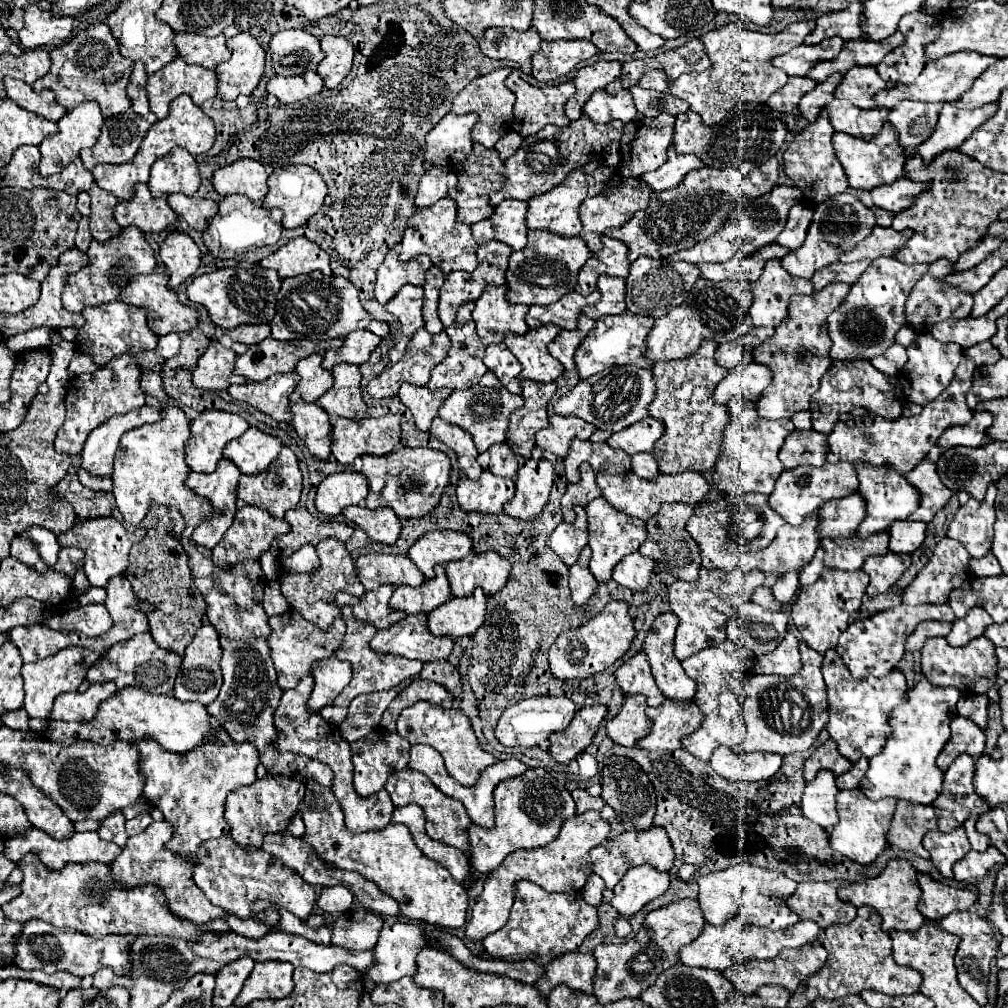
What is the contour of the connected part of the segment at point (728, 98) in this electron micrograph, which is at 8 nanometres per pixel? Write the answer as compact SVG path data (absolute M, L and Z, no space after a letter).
M740 20L729 23L725 27L713 29L709 33L703 33L699 39L707 49L711 67L707 67L699 75L677 77L673 85L665 83L663 70L654 70L651 73L645 73L639 85L645 89L663 91L677 99L687 101L689 109L699 113L705 125L719 123L729 113L729 109L733 109L739 103L765 103L769 95L779 91L789 79L785 71L771 65L771 58L767 54L767 41L753 37L753 31L746 29Z

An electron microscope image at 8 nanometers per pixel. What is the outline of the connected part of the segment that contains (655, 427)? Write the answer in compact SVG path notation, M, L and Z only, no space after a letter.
M647 417L645 421L639 421L637 425L631 425L621 433L613 433L607 443L613 449L623 449L627 455L635 455L641 451L653 451L655 441L661 435L663 435L661 421Z

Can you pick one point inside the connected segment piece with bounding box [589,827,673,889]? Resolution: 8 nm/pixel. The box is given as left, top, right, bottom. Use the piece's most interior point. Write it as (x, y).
(610, 860)

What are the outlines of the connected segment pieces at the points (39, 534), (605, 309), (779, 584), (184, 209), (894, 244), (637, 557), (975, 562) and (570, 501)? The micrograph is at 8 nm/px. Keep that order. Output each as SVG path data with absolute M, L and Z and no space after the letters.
M29 529L29 539L33 539L35 541L35 545L37 545L37 549L39 549L39 553L41 553L41 557L43 557L43 561L47 563L47 565L53 565L55 563L55 555L59 553L59 541L57 541L57 535L53 533L53 531L47 531L47 529Z
M599 277L597 289L601 293L601 303L585 307L583 315L599 319L601 315L619 315L625 311L625 281L619 277Z
M796 569L784 574L772 587L775 599L781 603L789 603L799 588L799 571Z
M169 195L167 197L169 207L193 229L205 231L207 221L217 213L217 203L209 199L195 199L195 197L185 197L185 195Z
M875 227L873 233L863 239L853 251L843 253L839 261L857 261L857 259L877 259L889 257L909 241L909 233L899 233L891 227Z
M637 551L637 553L631 553L629 557L625 557L615 567L613 579L631 591L643 591L649 585L653 567L655 567L655 561Z
M991 553L987 557L981 557L981 559L971 559L969 569L975 577L991 577L991 575L1001 573L1001 567L997 565L997 559Z
M581 465L579 473L581 473L581 481L567 485L567 491L561 497L561 513L563 513L565 523L575 521L573 507L577 507L577 505L585 507L589 501L593 501L595 497L601 495L601 489L595 481L595 473L593 473L591 465Z

